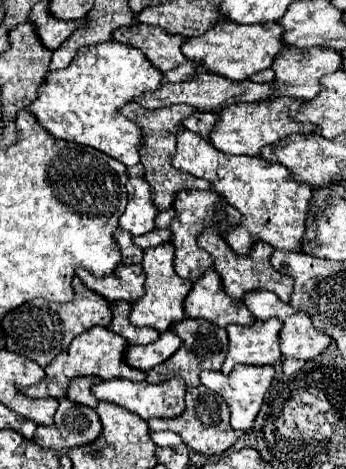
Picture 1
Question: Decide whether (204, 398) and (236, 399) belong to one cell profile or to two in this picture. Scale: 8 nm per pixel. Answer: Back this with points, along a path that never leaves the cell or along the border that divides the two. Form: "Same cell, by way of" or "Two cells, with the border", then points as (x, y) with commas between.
Two cells, with the border (202, 385), (223, 397), (223, 400), (225, 400), (229, 407), (231, 428), (243, 431)

